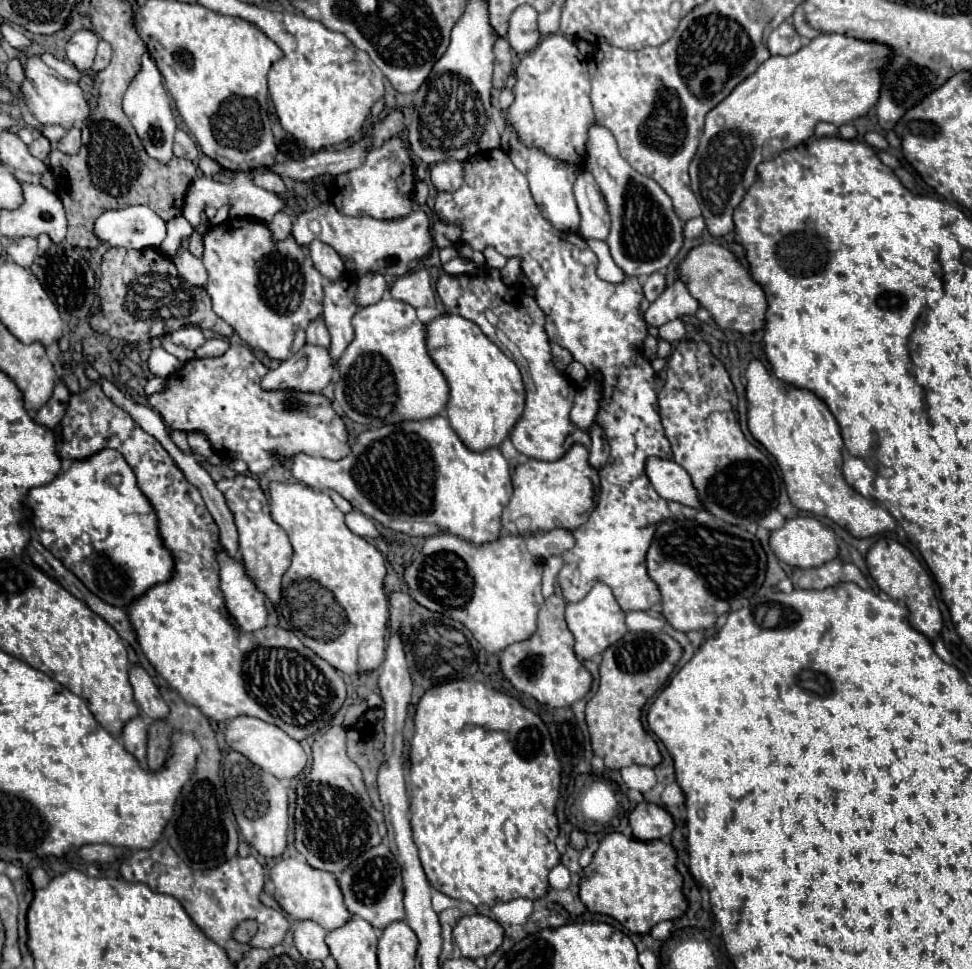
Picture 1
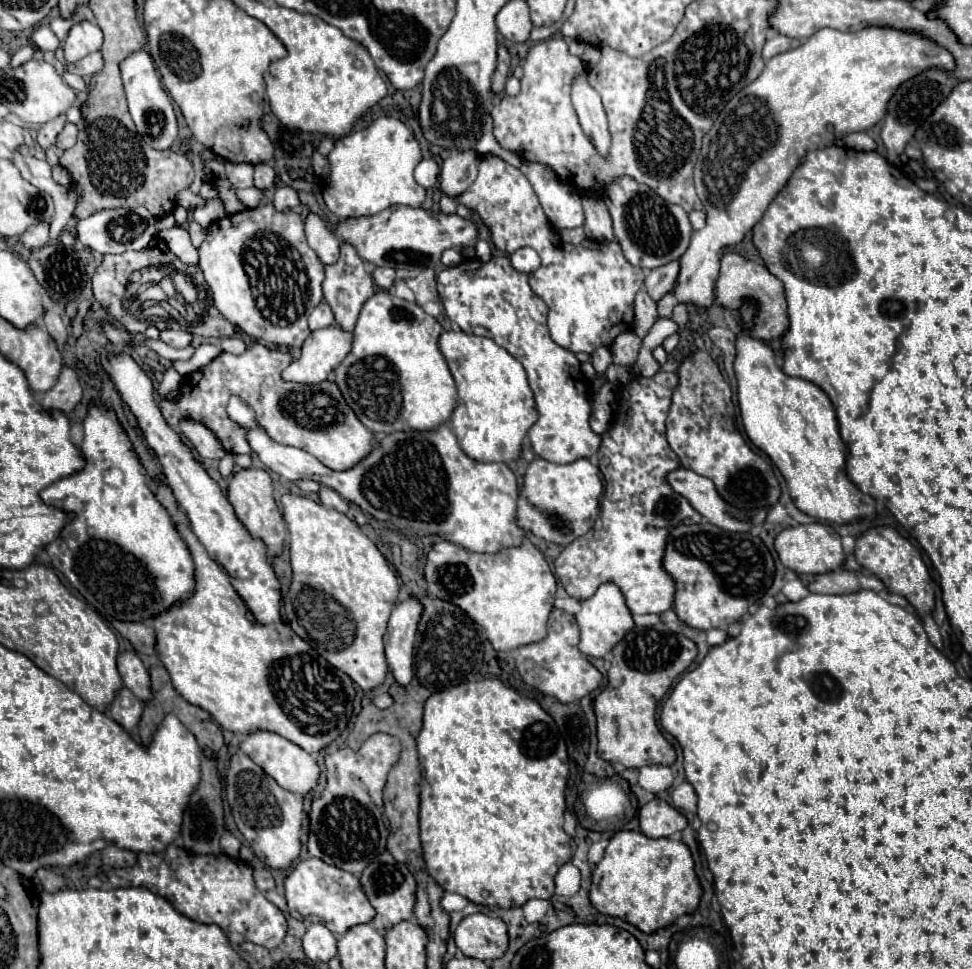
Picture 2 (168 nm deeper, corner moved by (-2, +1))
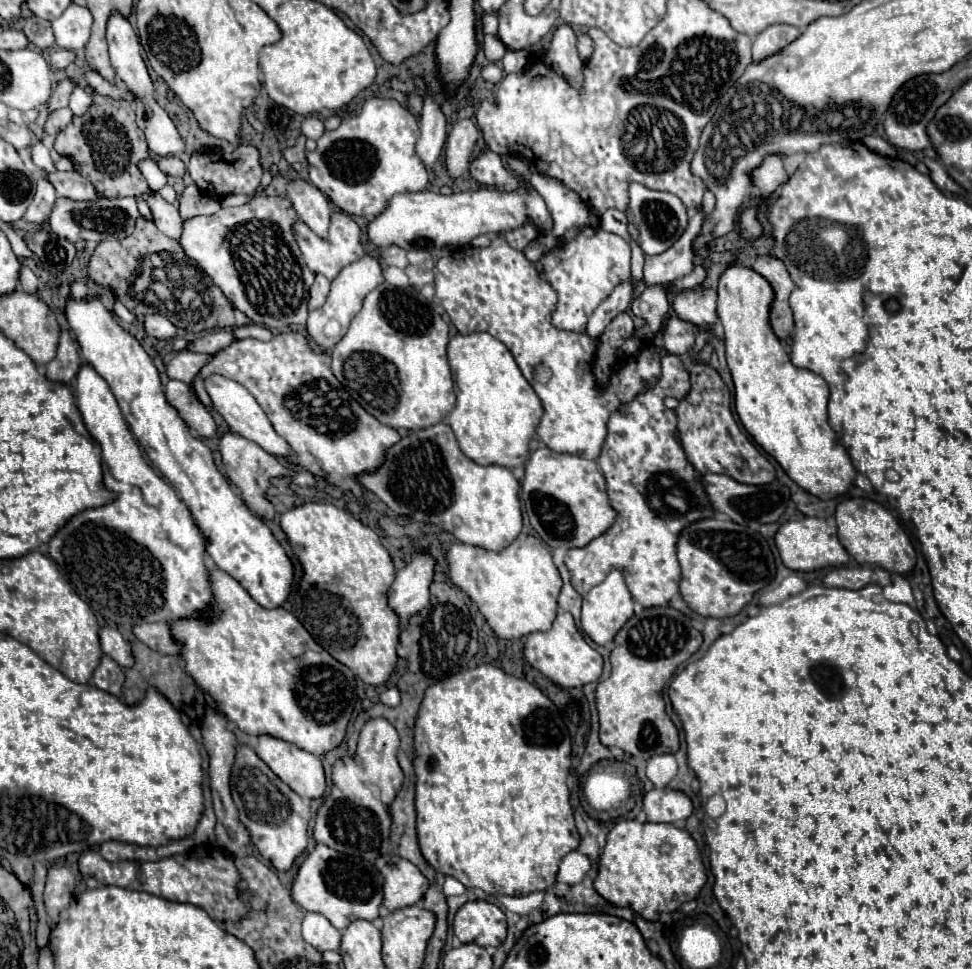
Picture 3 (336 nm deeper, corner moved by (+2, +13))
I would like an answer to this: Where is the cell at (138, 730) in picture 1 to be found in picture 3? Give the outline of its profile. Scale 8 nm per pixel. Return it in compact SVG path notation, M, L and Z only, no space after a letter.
M109 656L101 658L99 668L93 674L93 684L99 690L105 690L117 698L121 698L121 688L125 682L125 672L121 666L117 666L117 662L113 662Z

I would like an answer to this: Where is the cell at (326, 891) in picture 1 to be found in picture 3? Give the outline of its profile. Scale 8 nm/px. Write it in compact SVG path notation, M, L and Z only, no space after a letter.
M317 844L313 852L307 854L303 864L297 870L291 886L293 900L307 912L323 914L337 930L349 926L349 922L363 918L373 920L379 916L381 906L381 874L369 862L363 862L355 856L345 856L325 844Z

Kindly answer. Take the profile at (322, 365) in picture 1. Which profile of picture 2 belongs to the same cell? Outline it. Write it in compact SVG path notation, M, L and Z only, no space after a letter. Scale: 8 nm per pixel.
M333 322L333 326L311 332L301 348L301 358L293 360L283 370L283 380L301 384L317 384L327 380L329 372L335 370L349 354L351 344L353 332L341 330L337 322Z

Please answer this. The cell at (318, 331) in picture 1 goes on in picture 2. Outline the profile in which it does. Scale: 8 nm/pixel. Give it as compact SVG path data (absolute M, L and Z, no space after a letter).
M321 300L321 302L317 304L317 308L315 308L315 310L311 312L311 316L309 316L309 328L311 328L311 330L319 330L319 328L325 328L325 326L329 326L329 324L333 324L333 322L335 322L335 316L333 316L329 304L327 304L325 300Z

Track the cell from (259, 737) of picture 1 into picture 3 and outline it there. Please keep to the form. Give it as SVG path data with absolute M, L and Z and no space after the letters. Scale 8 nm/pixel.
M261 734L257 736L257 744L255 744L255 754L297 794L301 794L303 798L321 798L325 792L325 772L323 772L323 764L321 758L305 752L301 748L297 748L291 742L285 742L281 738L269 736L269 734Z

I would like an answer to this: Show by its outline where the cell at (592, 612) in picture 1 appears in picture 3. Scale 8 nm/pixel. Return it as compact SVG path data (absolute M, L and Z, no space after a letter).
M613 570L601 584L593 586L589 594L583 598L583 612L581 612L581 630L595 642L607 644L615 638L621 626L633 616L633 600L619 570Z

